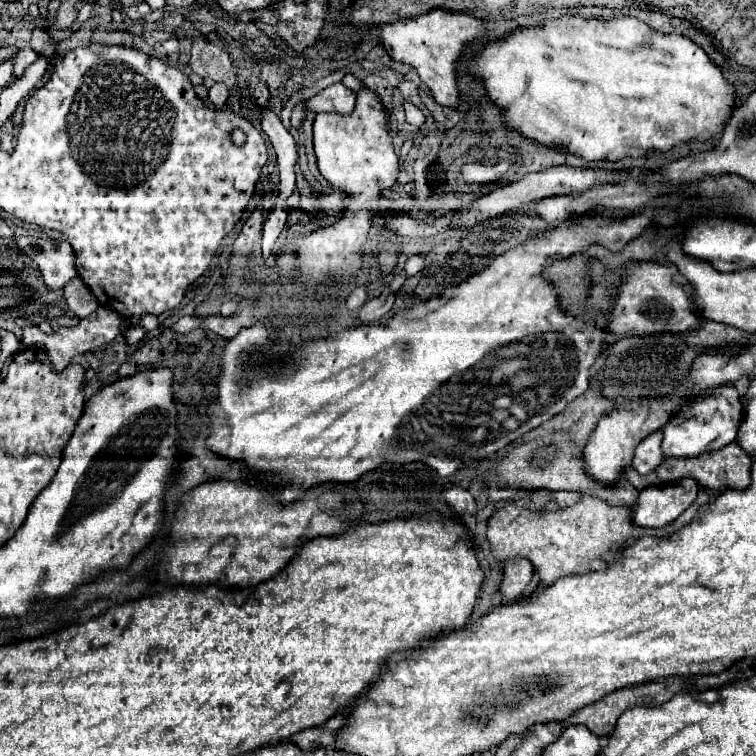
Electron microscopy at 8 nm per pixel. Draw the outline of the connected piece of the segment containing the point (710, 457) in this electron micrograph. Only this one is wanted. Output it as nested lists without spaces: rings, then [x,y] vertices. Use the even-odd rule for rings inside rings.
[[[728,444],[716,452],[708,452],[708,454],[700,454],[696,458],[664,458],[664,462],[654,470],[660,482],[674,482],[680,478],[694,478],[696,482],[700,482],[702,488],[706,488],[710,494],[718,496],[722,490],[726,488],[746,488],[750,482],[750,464],[752,458],[736,444]]]

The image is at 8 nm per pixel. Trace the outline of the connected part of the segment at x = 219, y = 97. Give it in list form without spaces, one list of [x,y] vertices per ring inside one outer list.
[[[214,84],[210,90],[208,90],[208,100],[210,104],[214,106],[224,106],[226,100],[228,100],[228,88],[224,84]]]

